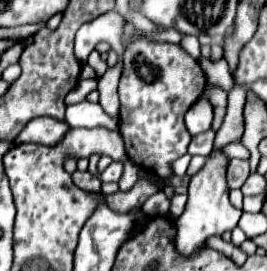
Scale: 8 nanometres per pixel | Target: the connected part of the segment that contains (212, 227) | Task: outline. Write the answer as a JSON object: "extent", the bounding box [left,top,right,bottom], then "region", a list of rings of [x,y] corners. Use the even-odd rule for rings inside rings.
{"extent":[175,150,241,254],"region":[[[213,150],[205,162],[205,166],[191,176],[189,182],[189,200],[183,216],[177,220],[177,238],[175,246],[181,254],[193,254],[197,248],[205,246],[209,236],[221,236],[225,230],[233,230],[241,218],[241,210],[233,208],[229,202],[229,186],[225,180],[229,158],[221,150]]]}

